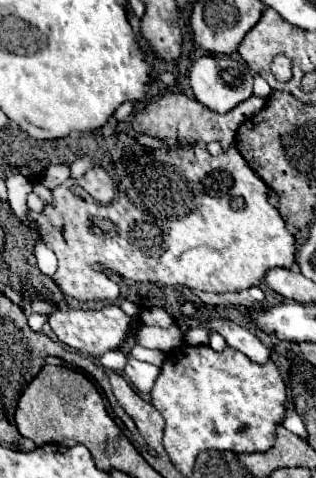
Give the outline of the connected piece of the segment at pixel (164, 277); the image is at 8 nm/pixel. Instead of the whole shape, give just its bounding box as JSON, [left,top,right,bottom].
[31,145,295,301]

